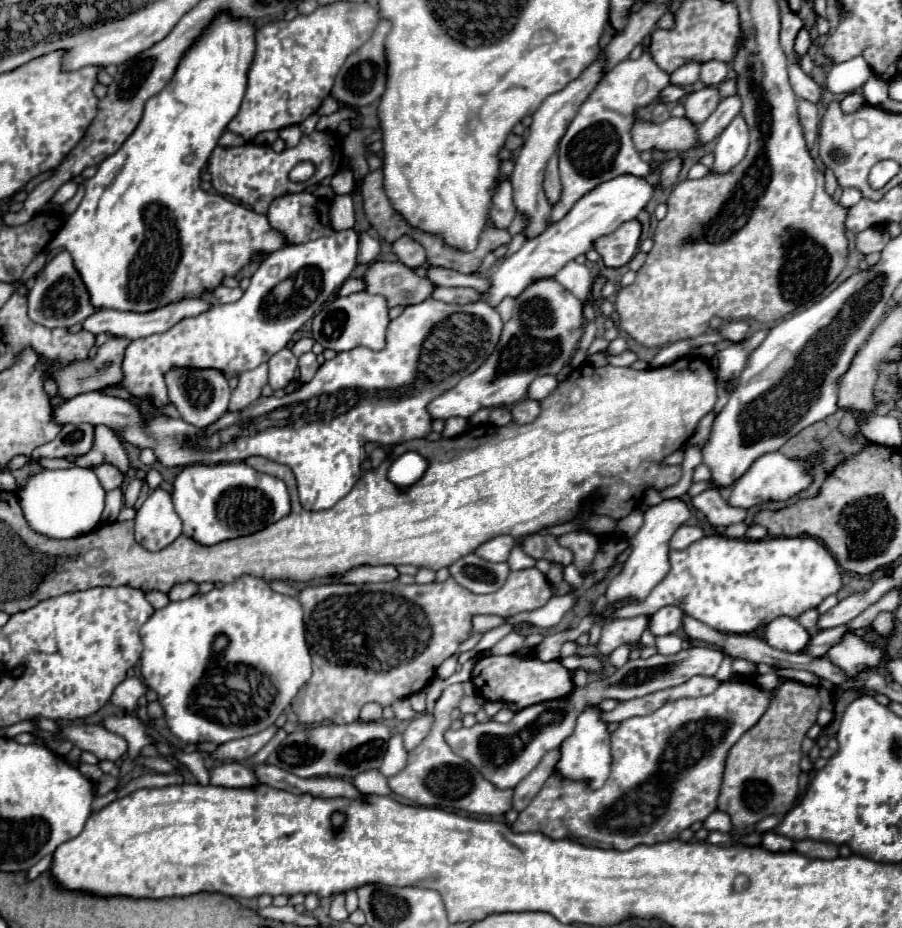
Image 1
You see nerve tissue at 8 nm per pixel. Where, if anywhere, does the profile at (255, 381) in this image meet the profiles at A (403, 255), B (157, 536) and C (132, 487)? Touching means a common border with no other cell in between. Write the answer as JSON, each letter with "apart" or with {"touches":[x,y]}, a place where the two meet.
{"A":"apart","B":"apart","C":"apart"}

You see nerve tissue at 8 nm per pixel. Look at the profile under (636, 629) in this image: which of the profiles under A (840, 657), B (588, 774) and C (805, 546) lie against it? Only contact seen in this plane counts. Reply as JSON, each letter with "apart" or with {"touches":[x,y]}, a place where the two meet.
{"A":"apart","B":"apart","C":{"touches":[629,617]}}

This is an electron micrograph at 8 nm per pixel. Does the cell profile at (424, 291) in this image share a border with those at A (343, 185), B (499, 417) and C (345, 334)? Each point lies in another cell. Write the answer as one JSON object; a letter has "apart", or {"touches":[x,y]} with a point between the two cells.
{"A":"apart","B":"apart","C":{"touches":[381,295]}}

